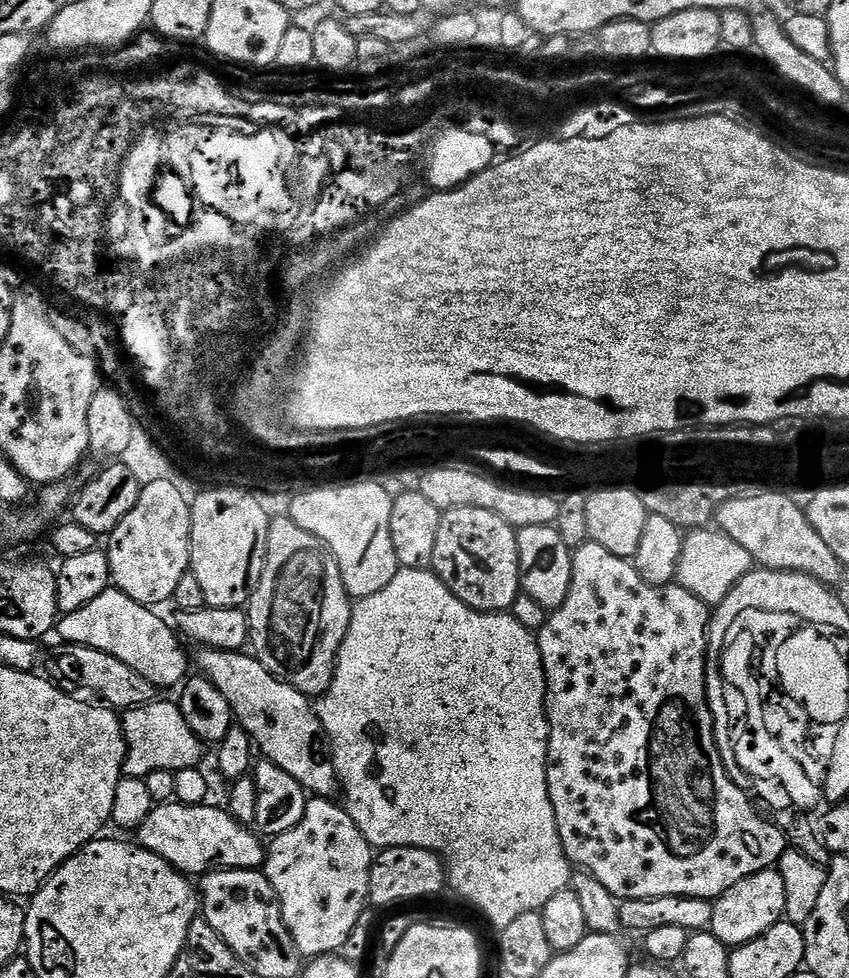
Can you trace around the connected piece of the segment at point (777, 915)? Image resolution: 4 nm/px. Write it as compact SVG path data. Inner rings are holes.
M775 867L762 870L758 874L750 874L750 878L742 878L726 894L717 896L714 901L714 918L710 931L718 942L728 945L729 949L740 948L746 942L754 942L770 926L785 919L786 885L782 882L782 874Z

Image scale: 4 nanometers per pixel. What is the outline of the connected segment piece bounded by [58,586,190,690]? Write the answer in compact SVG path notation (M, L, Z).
M109 586L105 592L98 594L98 598L94 598L94 602L86 602L82 610L66 612L59 617L59 639L65 644L81 644L102 650L102 654L110 654L118 658L118 662L126 662L130 670L138 670L138 674L142 674L142 678L146 678L146 682L153 684L157 690L175 689L183 685L189 675L188 656L184 653L185 645L177 629L169 621L168 625L156 612L159 611L147 604L134 602L134 598Z

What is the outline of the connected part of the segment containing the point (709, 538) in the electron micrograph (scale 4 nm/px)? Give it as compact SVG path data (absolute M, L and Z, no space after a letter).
M692 530L685 535L682 554L678 562L675 583L690 590L694 598L703 604L721 604L730 590L748 572L753 571L752 555L741 544L734 542L725 532L719 530Z

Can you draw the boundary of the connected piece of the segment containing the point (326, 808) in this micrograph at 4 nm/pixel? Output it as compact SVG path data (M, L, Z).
M312 796L302 822L298 822L294 830L286 830L286 834L271 837L262 865L262 871L280 903L286 930L290 930L290 938L294 938L294 946L298 946L300 955L304 958L339 953L346 938L350 938L354 926L358 926L358 918L370 904L368 887L374 849L362 830L358 830L358 822L350 818L347 807L339 803L336 805L334 801L335 799L326 796Z

